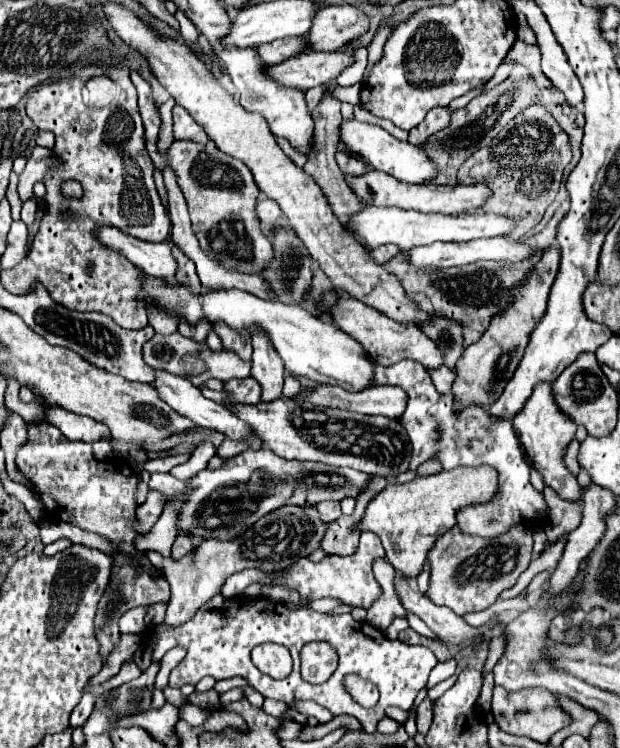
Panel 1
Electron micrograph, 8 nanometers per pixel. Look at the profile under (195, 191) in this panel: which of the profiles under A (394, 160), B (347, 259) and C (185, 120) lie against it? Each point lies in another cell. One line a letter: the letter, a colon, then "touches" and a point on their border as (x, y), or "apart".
A: apart
B: touches (240, 161)
C: touches (192, 140)

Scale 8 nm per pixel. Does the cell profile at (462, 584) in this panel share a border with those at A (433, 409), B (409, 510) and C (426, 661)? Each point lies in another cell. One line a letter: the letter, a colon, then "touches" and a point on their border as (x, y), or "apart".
A: touches (491, 537)
B: touches (435, 541)
C: apart

